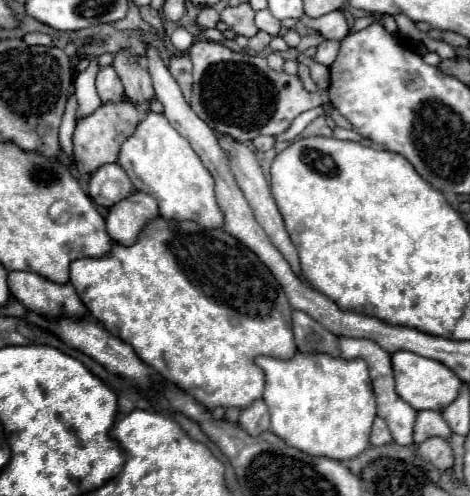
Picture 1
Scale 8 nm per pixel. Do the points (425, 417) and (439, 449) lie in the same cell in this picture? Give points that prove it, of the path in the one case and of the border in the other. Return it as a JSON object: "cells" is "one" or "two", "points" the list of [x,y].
{"cells":"two","points":[[419,445],[422,442],[424,442],[424,440],[427,440],[432,436],[441,436],[442,438],[447,438],[451,440]]}

